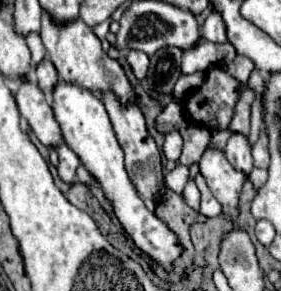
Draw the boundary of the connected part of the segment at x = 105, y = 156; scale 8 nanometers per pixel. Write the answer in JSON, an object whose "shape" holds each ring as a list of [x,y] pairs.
{"shape":[[[59,80],[57,88],[53,92],[53,110],[55,110],[55,118],[61,126],[67,146],[81,158],[81,162],[89,170],[89,174],[101,184],[105,198],[113,204],[115,216],[119,218],[121,226],[131,236],[135,246],[143,254],[147,254],[153,262],[157,262],[165,272],[171,272],[173,262],[183,252],[183,246],[181,246],[177,234],[163,220],[159,220],[149,206],[145,206],[135,184],[131,182],[131,178],[125,170],[123,148],[119,146],[115,130],[111,128],[111,120],[107,116],[107,110],[103,108],[103,102],[93,92],[77,86],[77,84],[67,84],[67,82]]]}

